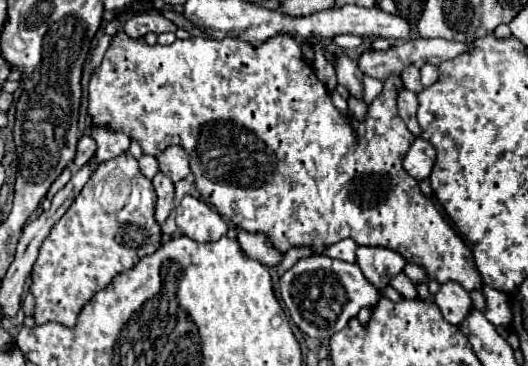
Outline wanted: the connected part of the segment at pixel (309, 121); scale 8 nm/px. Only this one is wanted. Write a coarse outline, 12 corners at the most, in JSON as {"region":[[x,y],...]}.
{"region":[[286,35],[146,45],[90,77],[96,125],[248,233],[346,237],[480,289],[402,169],[390,75],[342,115]]}

